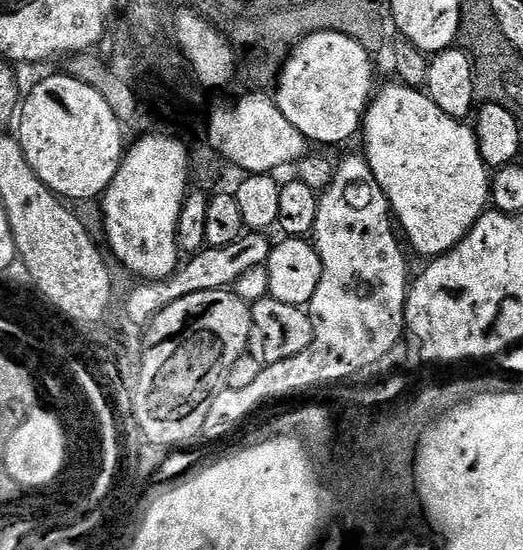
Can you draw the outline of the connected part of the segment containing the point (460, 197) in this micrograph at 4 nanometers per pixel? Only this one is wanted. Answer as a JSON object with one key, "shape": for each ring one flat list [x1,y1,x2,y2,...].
{"shape":[[398,82,387,84,384,88,382,85,375,95,372,96,371,104,367,107,367,113,363,115,362,140,364,148,362,148,362,151,367,157,367,164,373,170,373,178,377,178,381,190,385,190,385,198,391,204,394,219,397,221,405,240,405,235,407,235,408,241,406,240,406,243,408,245,411,243,421,255,427,256,426,258,444,256,449,250,453,250,453,246,457,246,457,242,461,242,465,238,465,234,469,234,469,230,481,219,483,213,488,211,491,181,489,179,489,169,486,162,481,158,481,152,477,146,474,127,470,123,463,120,455,120,449,114,443,113,430,99,426,91,418,88,409,88,407,85]]}

